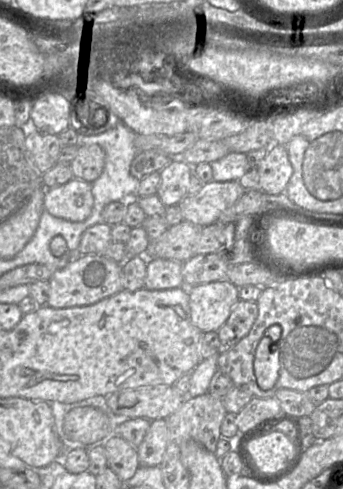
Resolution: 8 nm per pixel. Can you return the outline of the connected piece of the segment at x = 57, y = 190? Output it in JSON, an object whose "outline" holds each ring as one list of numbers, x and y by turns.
{"outline":[[73,177,63,185,45,190,44,209,54,217,81,222,91,215,93,206,92,185,83,179]]}

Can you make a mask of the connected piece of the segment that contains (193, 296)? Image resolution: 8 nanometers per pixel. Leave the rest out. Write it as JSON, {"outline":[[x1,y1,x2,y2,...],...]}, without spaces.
{"outline":[[228,279,188,289,192,323,203,333,218,331,239,300,239,288]]}

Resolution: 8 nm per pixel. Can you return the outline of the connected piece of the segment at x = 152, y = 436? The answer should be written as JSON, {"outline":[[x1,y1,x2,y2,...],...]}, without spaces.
{"outline":[[165,419,150,420,150,427,143,441,136,447,140,466,159,466,168,441]]}

